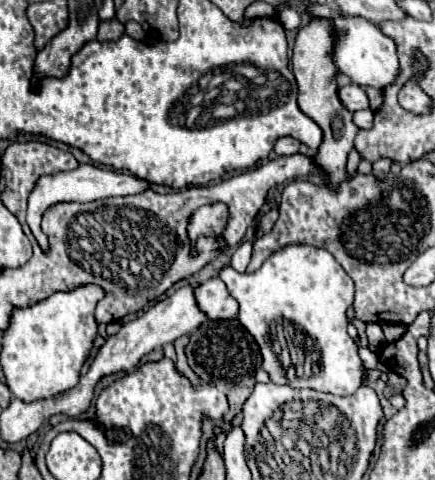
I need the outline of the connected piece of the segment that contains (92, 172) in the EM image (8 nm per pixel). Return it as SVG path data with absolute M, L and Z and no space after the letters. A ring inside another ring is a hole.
M81 164L77 170L71 172L59 172L55 176L43 176L39 178L35 190L29 196L29 208L27 208L27 224L37 240L37 244L43 248L43 252L49 250L49 242L47 236L41 230L41 216L45 212L45 208L49 208L51 204L63 202L63 200L77 200L77 202L91 202L91 200L99 200L99 198L111 198L111 196L127 196L127 194L141 194L145 190L151 188L151 182L137 178L133 174L123 174L123 172L115 172L109 168L99 168L93 164Z

